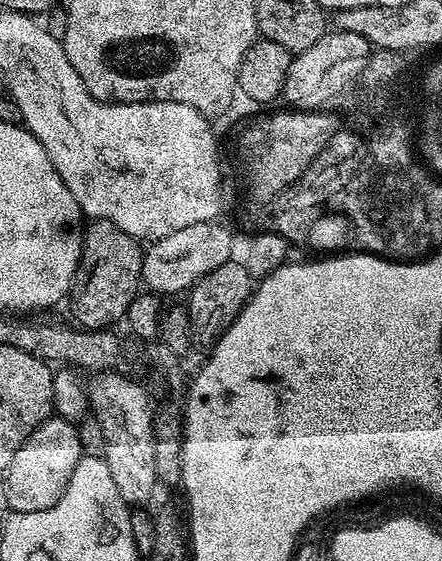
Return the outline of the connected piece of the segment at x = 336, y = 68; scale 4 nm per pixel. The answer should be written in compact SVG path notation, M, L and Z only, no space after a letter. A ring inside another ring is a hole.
M332 30L326 32L320 37L310 48L299 51L292 59L290 68L286 72L286 80L284 81L284 88L282 91L282 98L285 98L285 103L288 103L291 107L298 109L301 104L320 104L332 96L336 96L350 80L350 76L354 76L362 64L358 64L360 59L371 55L372 45L370 42L358 33L350 32L349 30L337 31Z

